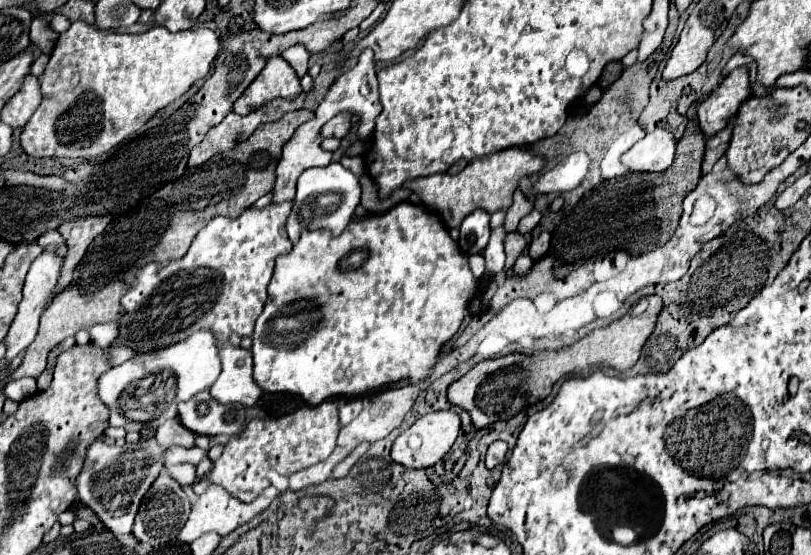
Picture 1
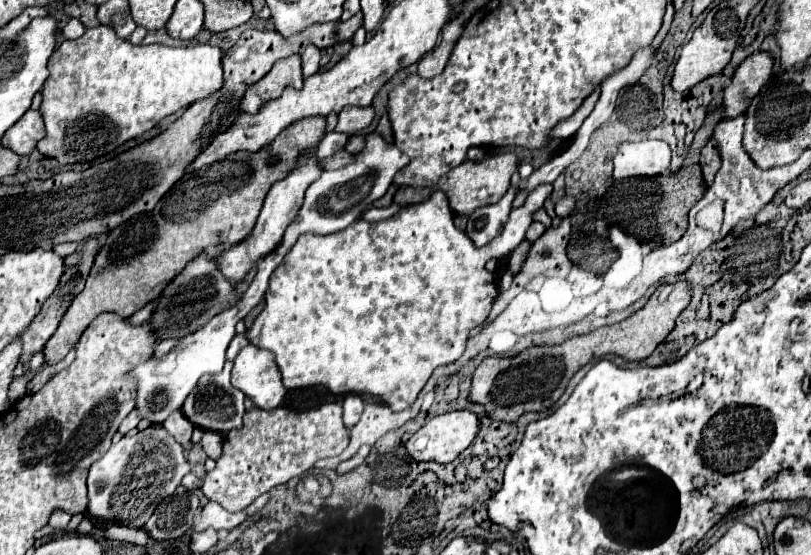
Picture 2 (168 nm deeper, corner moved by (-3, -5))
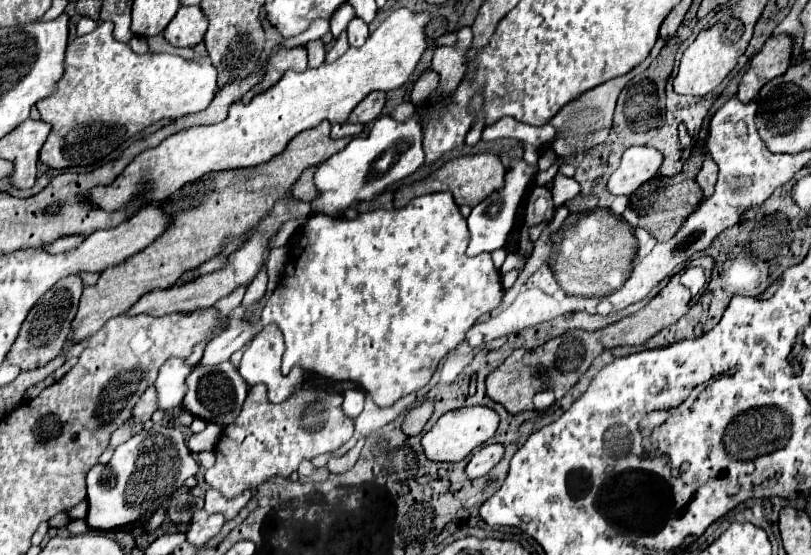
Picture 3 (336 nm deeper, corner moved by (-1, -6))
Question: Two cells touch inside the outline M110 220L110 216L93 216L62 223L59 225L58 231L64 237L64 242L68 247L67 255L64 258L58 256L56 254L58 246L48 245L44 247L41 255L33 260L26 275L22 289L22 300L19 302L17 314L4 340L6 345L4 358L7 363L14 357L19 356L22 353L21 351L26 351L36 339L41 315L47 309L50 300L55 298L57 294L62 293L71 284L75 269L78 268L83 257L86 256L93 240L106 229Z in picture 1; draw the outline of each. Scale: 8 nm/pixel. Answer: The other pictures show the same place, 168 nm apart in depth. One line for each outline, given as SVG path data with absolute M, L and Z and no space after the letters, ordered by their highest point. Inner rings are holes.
M93 216L67 221L59 225L58 231L64 237L68 253L60 266L59 280L56 282L52 298L62 293L71 284L75 269L86 256L93 240L106 229L110 220L110 216Z
M55 245L44 247L41 255L35 258L30 265L22 289L22 300L19 302L17 314L4 340L4 344L6 345L6 355L4 355L4 358L7 363L14 357L19 356L20 353L22 353L21 351L26 351L29 345L36 339L41 315L43 315L43 312L47 309L52 299L56 282L59 280L60 266L63 262L63 258L56 254L57 249L58 246Z

